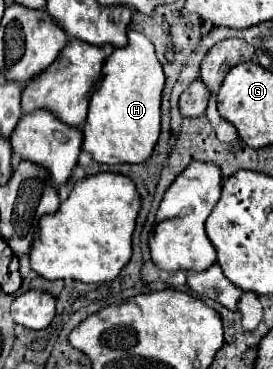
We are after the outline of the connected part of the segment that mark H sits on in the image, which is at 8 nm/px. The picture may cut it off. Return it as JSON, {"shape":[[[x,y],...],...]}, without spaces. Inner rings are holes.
{"shape":[[[129,30],[129,44],[117,48],[103,66],[103,80],[91,96],[89,114],[81,128],[83,150],[99,164],[141,164],[145,162],[161,132],[161,92],[165,86],[163,68],[155,56],[155,48],[141,32]]]}

